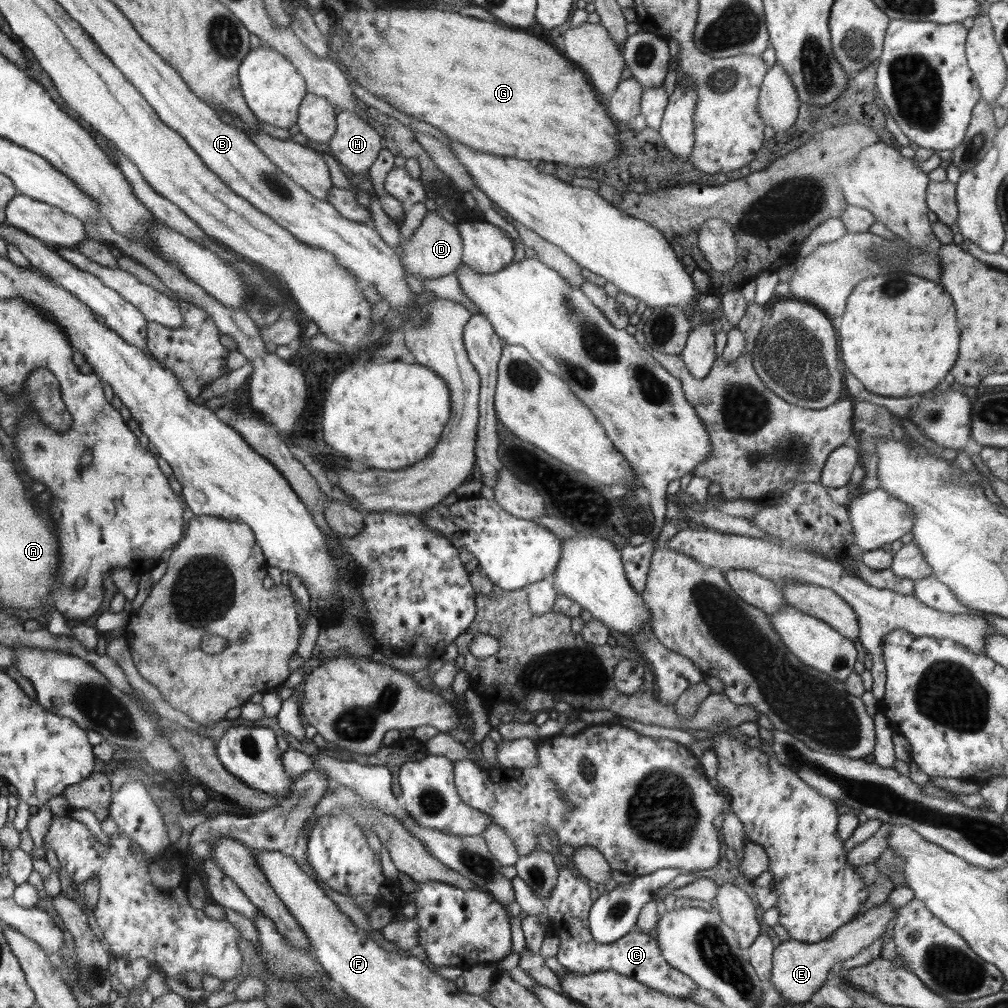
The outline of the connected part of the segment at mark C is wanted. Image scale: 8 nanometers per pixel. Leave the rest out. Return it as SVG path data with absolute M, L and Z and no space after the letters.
M566 862L566 864L558 866L557 884L550 892L550 895L544 897L544 899L539 898L522 879L516 878L511 882L513 890L515 891L515 901L521 906L521 912L525 912L529 916L545 915L549 919L549 925L547 926L548 931L551 931L553 935L560 940L558 953L555 956L556 960L562 964L564 968L574 973L584 975L593 972L614 971L636 980L653 990L658 990L668 995L684 997L684 999L691 999L692 992L698 988L698 986L686 974L670 966L670 963L662 957L662 951L660 951L660 947L658 947L658 941L647 933L632 930L626 934L626 936L622 936L622 938L613 943L602 944L598 943L598 941L594 941L589 927L589 913L591 904L593 903L590 894L592 894L591 889L593 884L582 874L574 874L574 872L570 870L570 864L572 864L572 862Z

